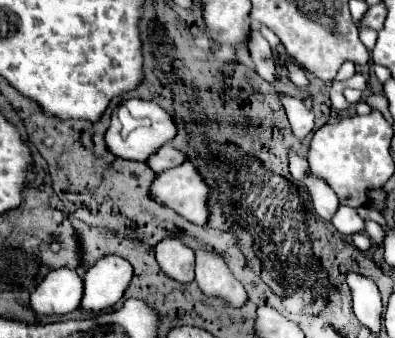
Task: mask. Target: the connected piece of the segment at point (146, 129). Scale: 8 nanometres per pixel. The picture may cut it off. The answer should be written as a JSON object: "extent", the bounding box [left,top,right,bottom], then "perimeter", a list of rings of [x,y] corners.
{"extent":[104,100,176,160],"perimeter":[[[150,100],[138,102],[140,119],[137,109],[137,114],[132,114],[136,119],[135,127],[126,140],[120,138],[120,132],[110,132],[110,128],[104,134],[106,150],[126,160],[146,160],[146,156],[150,156],[160,146],[170,142],[176,134],[176,126],[170,120],[170,114],[166,114],[157,103]]]}

